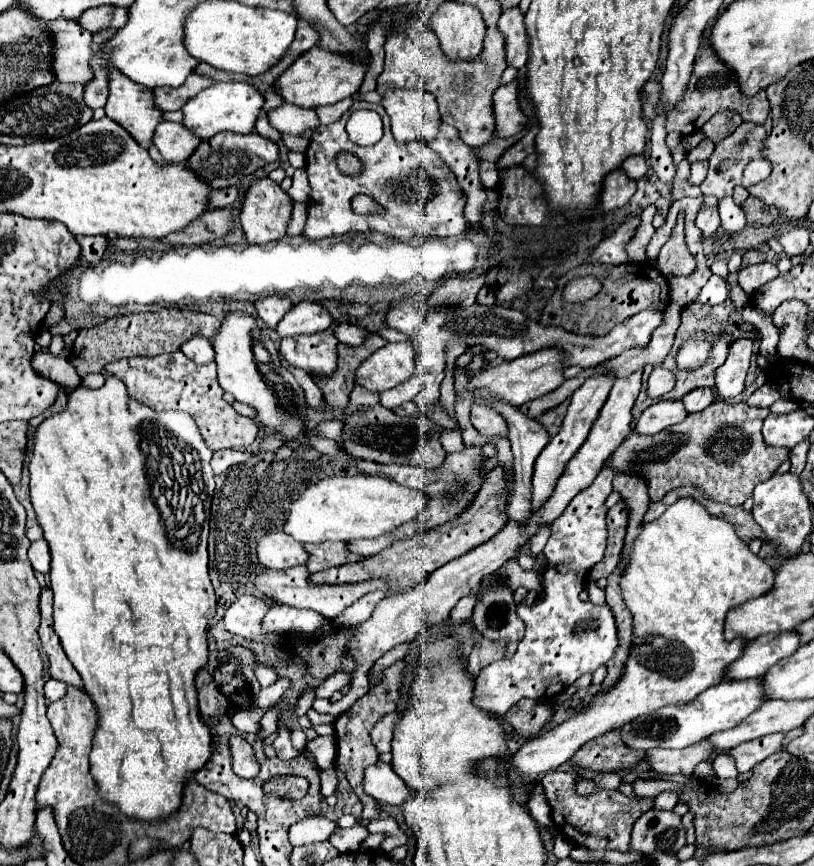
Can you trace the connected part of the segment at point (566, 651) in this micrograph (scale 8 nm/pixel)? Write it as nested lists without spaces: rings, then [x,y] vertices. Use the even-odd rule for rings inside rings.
[[[604,468],[592,486],[574,496],[564,514],[552,522],[550,540],[544,548],[546,566],[540,572],[542,598],[534,606],[518,608],[518,616],[526,624],[526,634],[518,642],[518,650],[512,658],[492,662],[478,674],[476,706],[504,716],[508,708],[524,698],[538,700],[544,696],[556,696],[566,686],[574,684],[582,674],[594,672],[598,666],[612,658],[618,646],[618,636],[610,608],[594,606],[578,598],[578,592],[584,588],[586,574],[596,562],[604,558],[608,530],[608,510],[604,502],[612,492],[612,478],[612,468]],[[578,546],[584,546],[582,552],[578,552]]]

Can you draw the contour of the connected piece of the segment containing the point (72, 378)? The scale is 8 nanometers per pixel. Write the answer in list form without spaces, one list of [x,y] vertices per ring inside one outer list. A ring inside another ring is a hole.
[[[64,348],[58,356],[48,353],[46,357],[39,357],[37,353],[32,359],[32,366],[38,374],[44,378],[50,378],[52,382],[58,382],[66,388],[74,388],[74,384],[80,384],[80,376],[76,368],[70,364],[70,352]],[[49,356],[49,357],[48,357]]]

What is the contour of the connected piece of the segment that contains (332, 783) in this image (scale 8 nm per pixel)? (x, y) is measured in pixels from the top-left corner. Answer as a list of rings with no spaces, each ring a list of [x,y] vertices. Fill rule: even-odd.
[[[328,768],[328,770],[322,770],[320,772],[320,780],[322,780],[322,786],[320,786],[320,790],[322,790],[322,796],[324,798],[328,798],[330,794],[334,794],[334,790],[336,790],[336,770],[334,768]]]

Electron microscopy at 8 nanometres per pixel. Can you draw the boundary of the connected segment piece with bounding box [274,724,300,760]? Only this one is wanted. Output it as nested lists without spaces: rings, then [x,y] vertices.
[[[278,724],[278,738],[274,740],[274,748],[276,748],[276,756],[280,760],[292,760],[296,758],[300,752],[292,746],[290,742],[290,732],[284,724]]]

